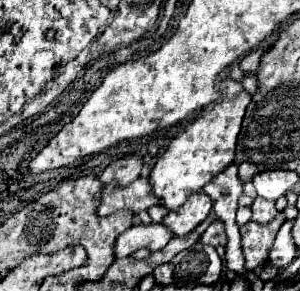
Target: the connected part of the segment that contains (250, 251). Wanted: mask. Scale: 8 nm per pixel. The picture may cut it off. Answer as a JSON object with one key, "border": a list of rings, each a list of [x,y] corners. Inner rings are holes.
{"border":[[[280,214],[278,218],[274,218],[274,222],[266,224],[266,226],[258,226],[256,222],[246,222],[244,226],[240,226],[240,234],[242,234],[242,252],[246,258],[246,270],[254,270],[258,264],[264,264],[270,252],[270,246],[276,238],[278,228],[282,226],[284,216]]]}

